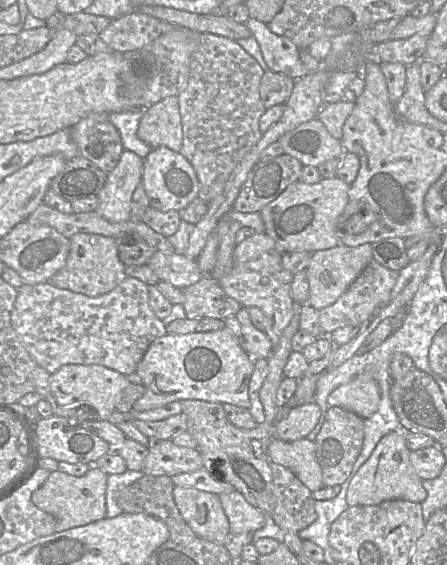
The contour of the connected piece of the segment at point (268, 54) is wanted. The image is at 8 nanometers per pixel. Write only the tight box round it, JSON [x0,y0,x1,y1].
[245,18,309,80]

